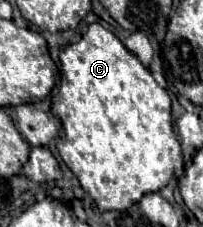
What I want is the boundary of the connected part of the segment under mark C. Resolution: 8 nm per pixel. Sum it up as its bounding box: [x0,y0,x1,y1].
[51,23,181,211]

